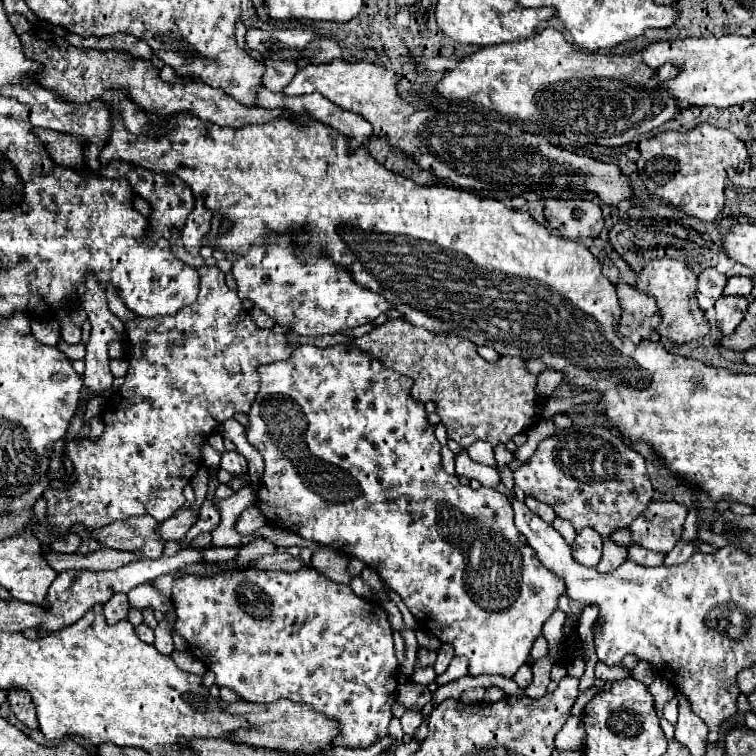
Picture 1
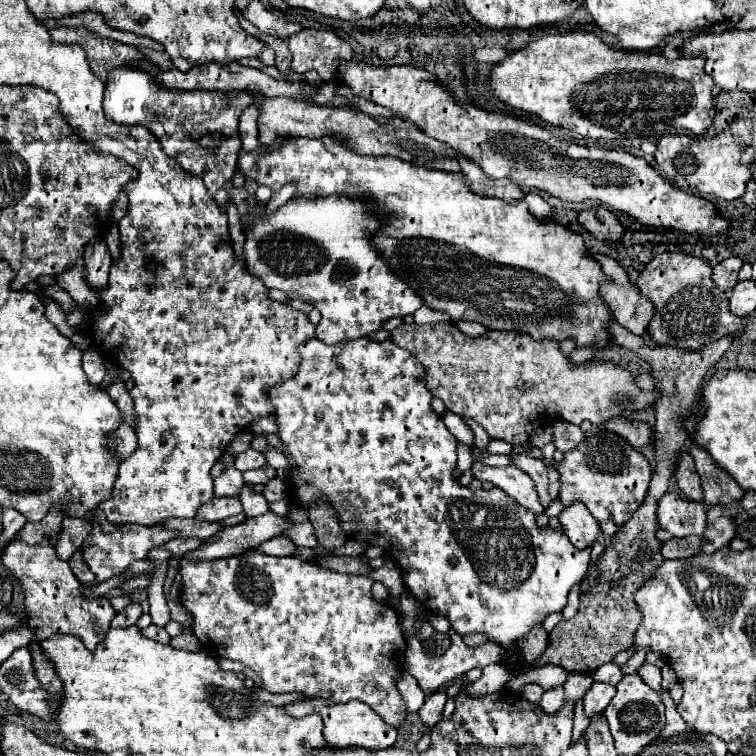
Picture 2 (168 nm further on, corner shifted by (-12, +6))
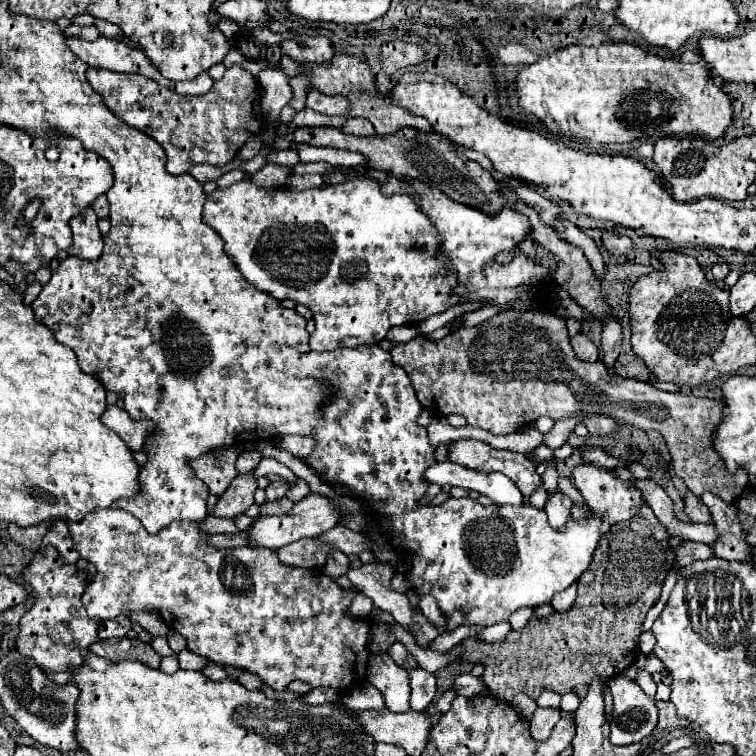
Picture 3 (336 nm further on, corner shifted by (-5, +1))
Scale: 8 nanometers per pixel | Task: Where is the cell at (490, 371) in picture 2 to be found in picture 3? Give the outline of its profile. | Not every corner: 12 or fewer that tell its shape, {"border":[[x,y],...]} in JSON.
{"border":[[499,313],[393,345],[419,403],[509,435],[601,413],[657,429],[687,489],[735,503],[721,401],[579,361],[565,319]]}

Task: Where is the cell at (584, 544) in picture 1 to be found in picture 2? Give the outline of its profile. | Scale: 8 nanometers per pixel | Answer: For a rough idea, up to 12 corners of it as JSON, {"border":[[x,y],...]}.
{"border":[[582,502],[560,516],[564,534],[576,548],[596,542],[600,526]]}

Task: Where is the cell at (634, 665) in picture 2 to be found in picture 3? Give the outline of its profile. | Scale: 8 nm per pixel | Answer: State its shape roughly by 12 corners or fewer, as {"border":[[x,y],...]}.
{"border":[[651,631],[639,637],[638,651],[643,654],[653,652],[656,639]]}

